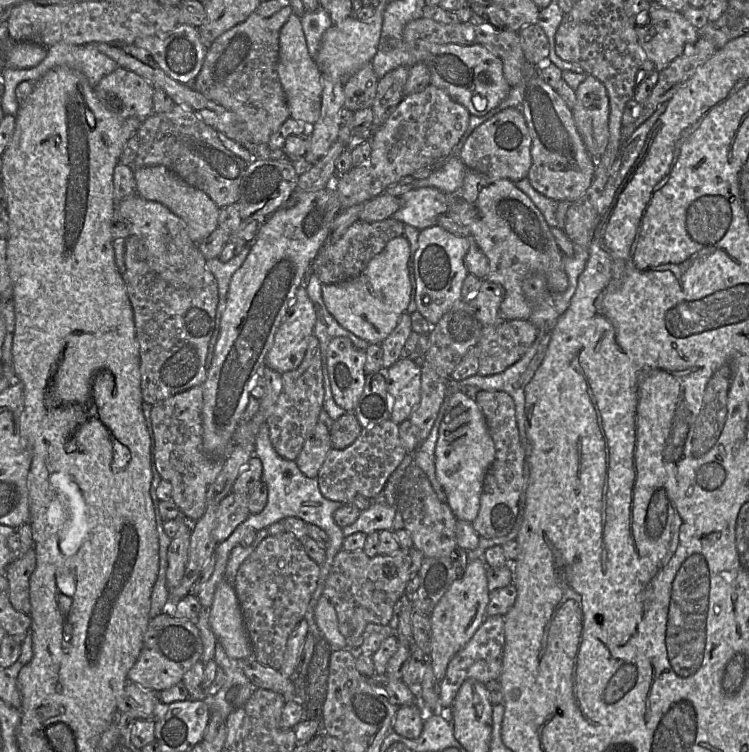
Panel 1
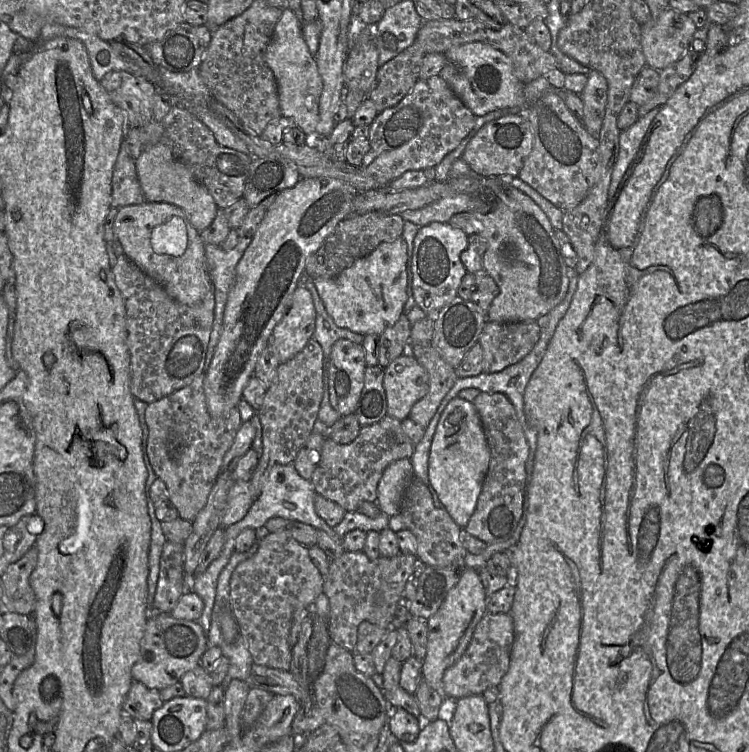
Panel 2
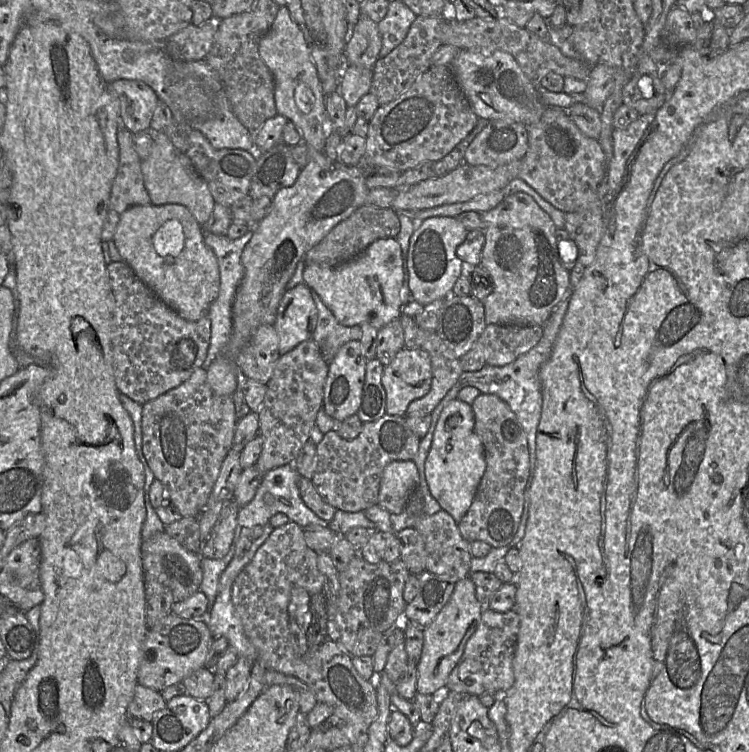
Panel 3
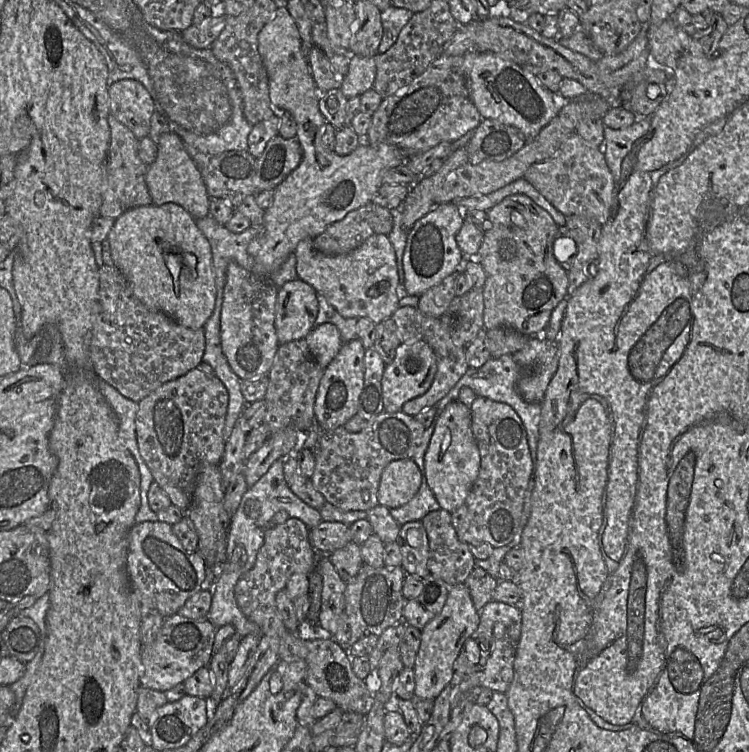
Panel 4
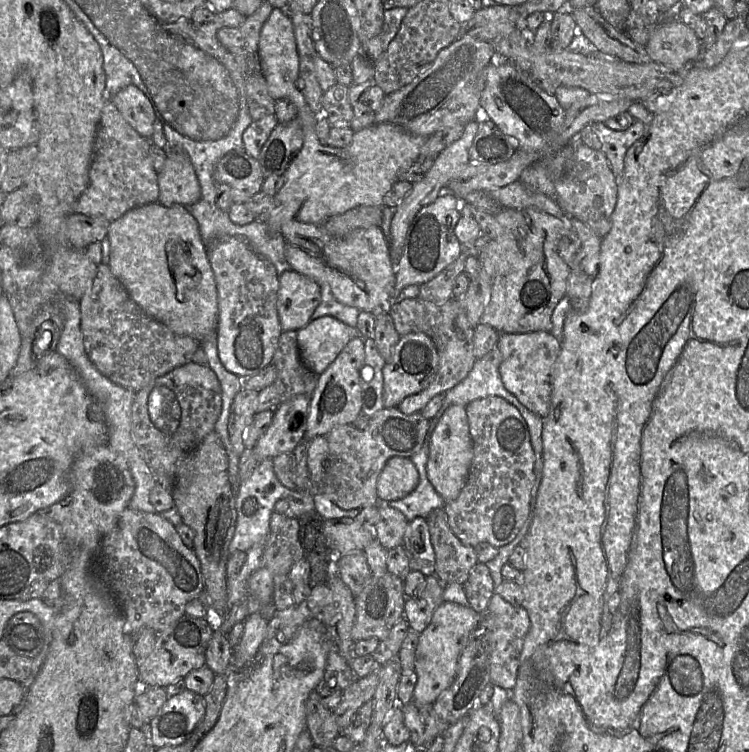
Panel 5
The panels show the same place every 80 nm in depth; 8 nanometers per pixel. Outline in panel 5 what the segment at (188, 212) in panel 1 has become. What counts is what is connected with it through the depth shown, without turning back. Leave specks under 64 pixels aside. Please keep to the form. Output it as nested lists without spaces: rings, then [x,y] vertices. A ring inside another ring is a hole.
[[[168,150],[162,169],[158,172],[158,202],[165,206],[189,206],[201,197],[201,187],[195,169],[181,150]]]

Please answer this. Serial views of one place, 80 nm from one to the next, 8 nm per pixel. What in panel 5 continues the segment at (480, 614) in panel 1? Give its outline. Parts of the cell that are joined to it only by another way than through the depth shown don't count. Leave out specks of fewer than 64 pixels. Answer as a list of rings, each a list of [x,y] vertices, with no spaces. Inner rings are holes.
[[[443,602],[435,610],[430,623],[419,635],[415,652],[414,672],[417,675],[417,682],[413,691],[412,703],[417,708],[433,704],[440,693],[453,683],[460,655],[478,621],[479,614],[469,605]]]

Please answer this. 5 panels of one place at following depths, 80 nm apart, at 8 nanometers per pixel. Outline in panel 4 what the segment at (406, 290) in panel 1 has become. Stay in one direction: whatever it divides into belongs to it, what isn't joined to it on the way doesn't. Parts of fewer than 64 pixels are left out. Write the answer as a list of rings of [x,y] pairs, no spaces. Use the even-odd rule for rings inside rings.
[[[386,234],[372,235],[359,247],[337,255],[318,251],[313,238],[305,238],[297,244],[294,253],[298,278],[323,294],[343,317],[367,317],[378,324],[392,317],[399,307],[399,270],[395,250]]]

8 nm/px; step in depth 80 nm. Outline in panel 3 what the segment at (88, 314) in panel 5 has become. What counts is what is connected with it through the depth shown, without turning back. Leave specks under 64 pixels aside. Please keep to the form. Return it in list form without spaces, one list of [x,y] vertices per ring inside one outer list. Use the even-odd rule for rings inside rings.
[[[123,260],[108,264],[107,274],[115,300],[114,330],[111,332],[115,383],[121,393],[143,405],[179,386],[197,368],[204,366],[210,344],[211,320],[208,314],[197,321],[181,317],[140,280]]]

